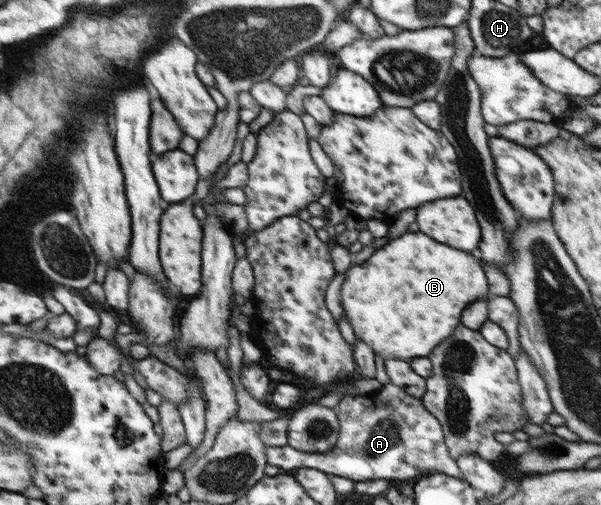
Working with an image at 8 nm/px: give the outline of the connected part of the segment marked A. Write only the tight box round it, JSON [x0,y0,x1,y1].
[267,383,466,482]

